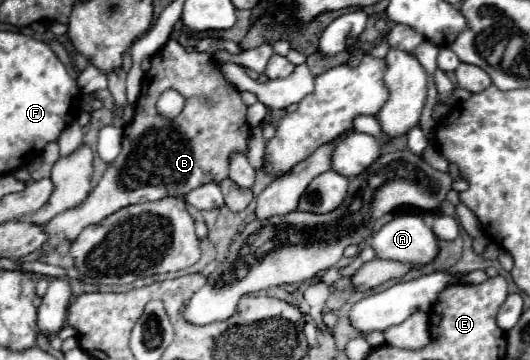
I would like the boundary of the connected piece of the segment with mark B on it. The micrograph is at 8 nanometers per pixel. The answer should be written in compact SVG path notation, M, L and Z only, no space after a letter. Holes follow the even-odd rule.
M170 38L152 56L152 66L144 74L142 94L134 106L134 118L124 126L122 152L108 164L104 176L82 204L52 220L56 234L52 234L50 242L62 236L74 240L86 226L100 224L106 216L124 206L166 196L186 196L202 184L222 182L228 176L230 154L234 150L248 152L246 142L250 128L246 124L246 108L240 92L222 76L212 54L188 52L180 42ZM168 88L180 92L186 100L184 110L172 120L160 116L156 110L160 94Z

